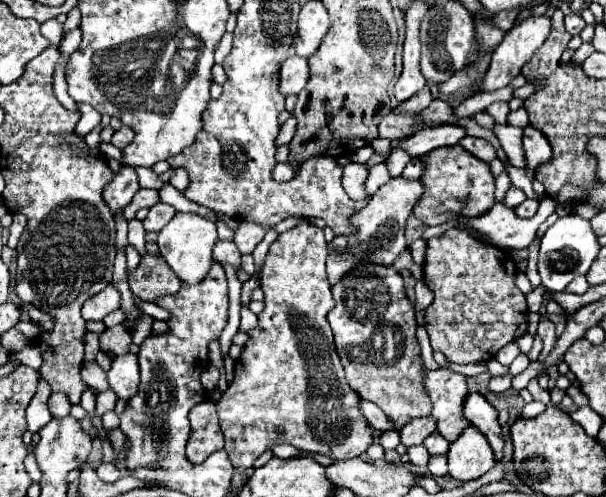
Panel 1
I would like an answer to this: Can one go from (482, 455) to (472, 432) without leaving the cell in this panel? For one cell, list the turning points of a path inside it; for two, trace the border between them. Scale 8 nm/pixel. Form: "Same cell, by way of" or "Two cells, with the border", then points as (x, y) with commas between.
Same cell, by way of (478, 444)

